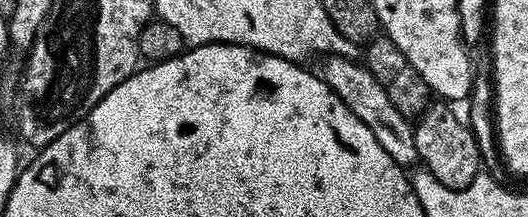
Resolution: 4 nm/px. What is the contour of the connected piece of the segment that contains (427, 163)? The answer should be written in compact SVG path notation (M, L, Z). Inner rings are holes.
M436 101L420 114L414 127L414 145L418 149L418 160L437 181L452 191L461 191L474 181L476 175L481 174L480 146L471 126L456 127L460 119L448 107L451 106L447 102Z

